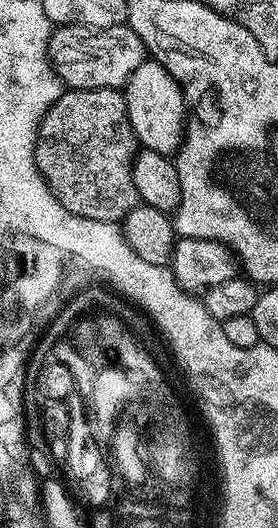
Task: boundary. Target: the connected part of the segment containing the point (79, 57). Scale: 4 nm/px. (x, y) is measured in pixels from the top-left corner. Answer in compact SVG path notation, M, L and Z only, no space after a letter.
M129 25L120 27L57 26L50 34L47 50L54 74L67 88L83 91L101 87L125 88L126 82L146 62L148 52Z

